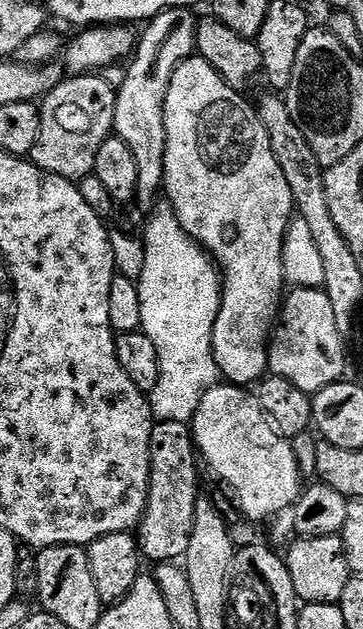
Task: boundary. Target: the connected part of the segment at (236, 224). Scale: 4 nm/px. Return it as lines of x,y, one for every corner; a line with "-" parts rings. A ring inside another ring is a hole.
192,55
182,61
173,75
173,83
169,83
169,95
165,95
165,179
162,192
168,197
169,208
175,212
181,227
190,237
211,254
212,260
222,274
222,301
216,317
216,325
212,333
212,353
216,359
222,380
240,387
251,387
268,376
267,347
271,340
271,330
279,320
279,310
285,296
285,278
283,276
283,244
287,238
287,227
296,216
297,210
293,191
289,191
289,183
285,179
285,171
281,171
281,163
277,163
277,155
273,155
273,147
269,143
269,135
261,123
256,106
247,102
248,98
233,88
205,59

